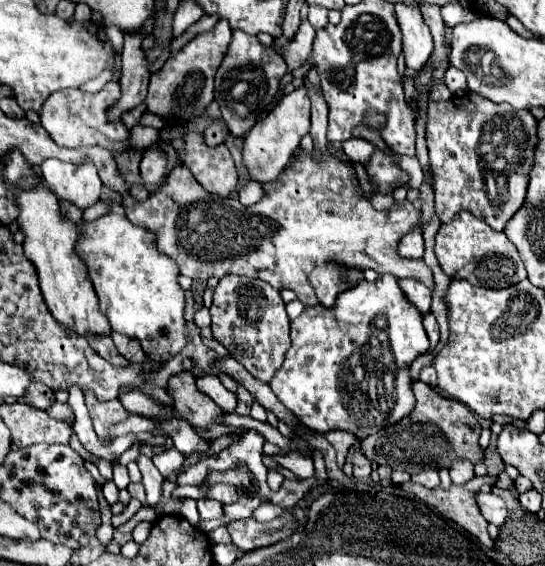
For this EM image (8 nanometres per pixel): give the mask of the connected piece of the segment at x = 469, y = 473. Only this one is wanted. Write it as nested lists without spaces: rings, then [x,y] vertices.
[[[460,459],[452,465],[450,469],[450,477],[452,477],[452,483],[458,483],[458,485],[464,485],[466,481],[470,481],[474,477],[474,465],[466,459]]]

